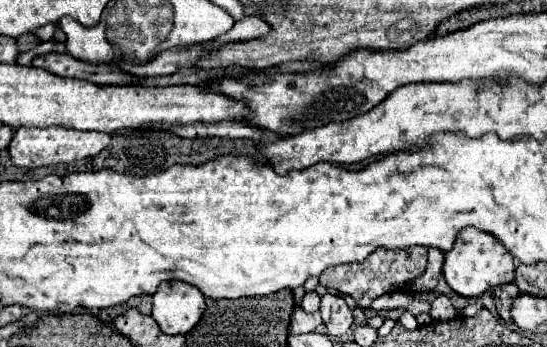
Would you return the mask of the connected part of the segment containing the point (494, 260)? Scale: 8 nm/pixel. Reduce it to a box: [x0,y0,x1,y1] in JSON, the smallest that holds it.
[443,228,515,298]

